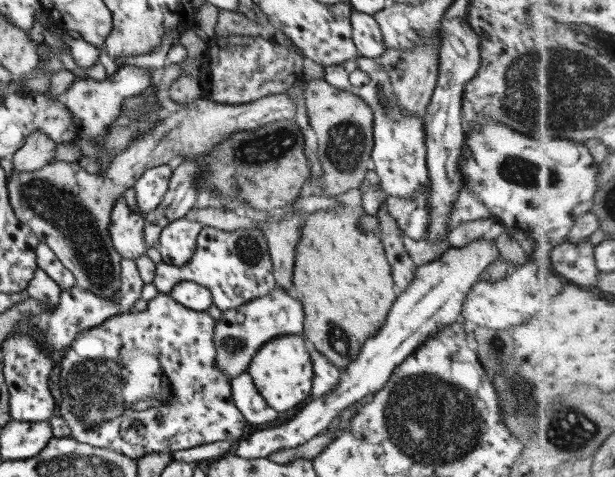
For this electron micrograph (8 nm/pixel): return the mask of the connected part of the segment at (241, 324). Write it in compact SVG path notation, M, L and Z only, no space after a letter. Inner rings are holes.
M276 286L264 297L247 301L234 309L224 310L215 320L213 327L213 346L216 356L216 368L228 380L247 371L253 355L269 339L280 335L299 335L303 331L304 312L301 303L291 291Z

